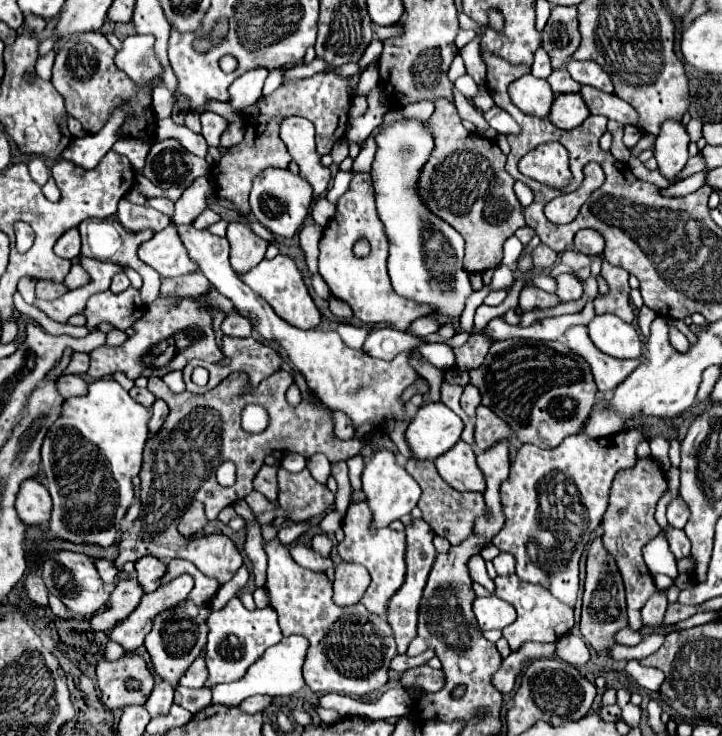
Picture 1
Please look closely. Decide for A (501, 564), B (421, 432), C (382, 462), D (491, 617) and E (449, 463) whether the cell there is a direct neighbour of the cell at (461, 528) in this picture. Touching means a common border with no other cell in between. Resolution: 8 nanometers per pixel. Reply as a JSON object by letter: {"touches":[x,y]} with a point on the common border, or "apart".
{"A":"apart","B":{"touches":[423,459]},"C":{"touches":[415,480]},"D":"apart","E":{"touches":[450,484]}}

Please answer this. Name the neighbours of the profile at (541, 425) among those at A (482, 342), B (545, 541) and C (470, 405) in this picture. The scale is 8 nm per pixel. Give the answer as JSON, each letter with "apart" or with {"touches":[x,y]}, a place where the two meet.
{"A":{"touches":[484,358]},"B":{"touches":[553,447]},"C":{"touches":[478,391]}}

